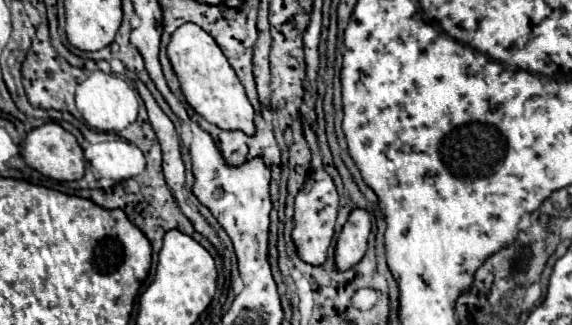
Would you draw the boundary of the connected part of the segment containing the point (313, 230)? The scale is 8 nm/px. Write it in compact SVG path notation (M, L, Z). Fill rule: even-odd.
M306 136L306 140L308 140L310 150L312 150L312 168L310 168L308 180L304 182L304 188L296 196L292 240L296 244L298 256L304 262L308 262L312 266L320 266L320 264L326 262L326 254L328 254L328 248L330 248L332 238L334 238L334 224L336 224L336 214L338 214L340 200L338 200L334 180L322 164L322 154L320 154L320 146L316 142L316 136Z

